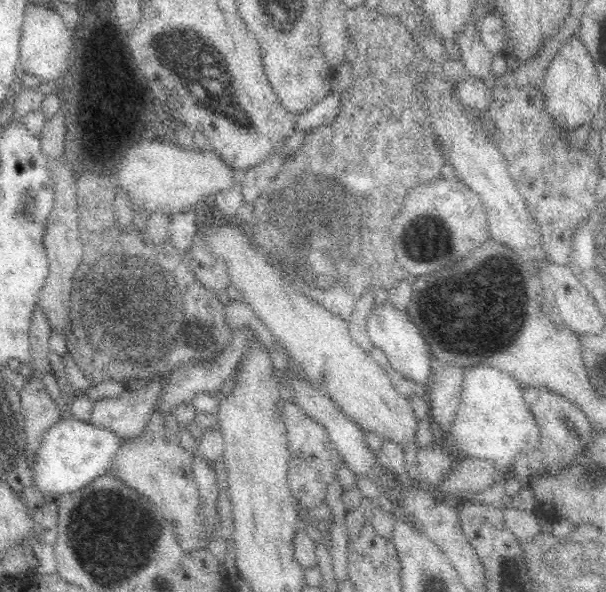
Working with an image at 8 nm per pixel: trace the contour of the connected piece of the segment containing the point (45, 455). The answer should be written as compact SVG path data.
M64 415L61 420L42 433L42 438L36 443L36 448L32 451L30 457L30 487L36 493L43 495L45 500L51 495L58 497L81 491L83 487L93 483L97 477L105 475L105 471L109 469L115 452L118 450L120 441L118 435L115 435L112 431L107 431L106 428L93 427L86 421L83 422L77 418Z

